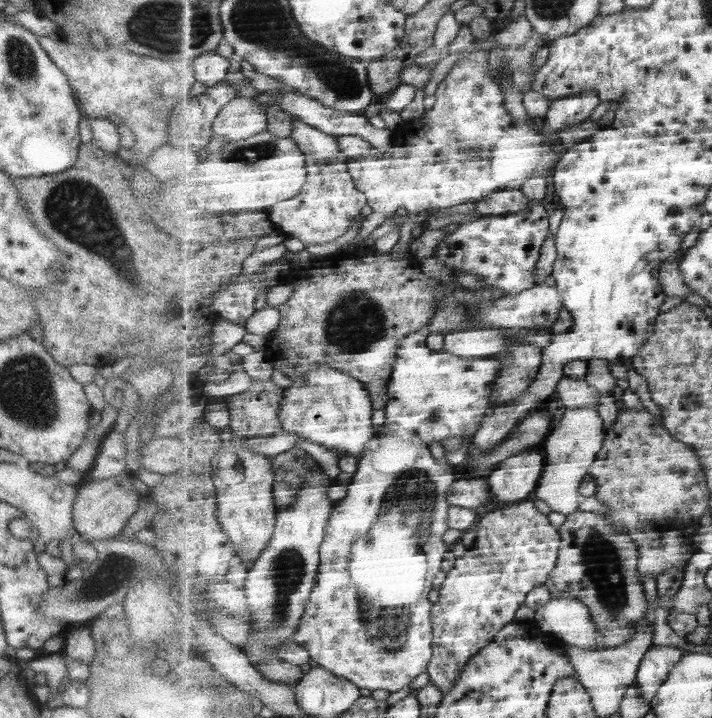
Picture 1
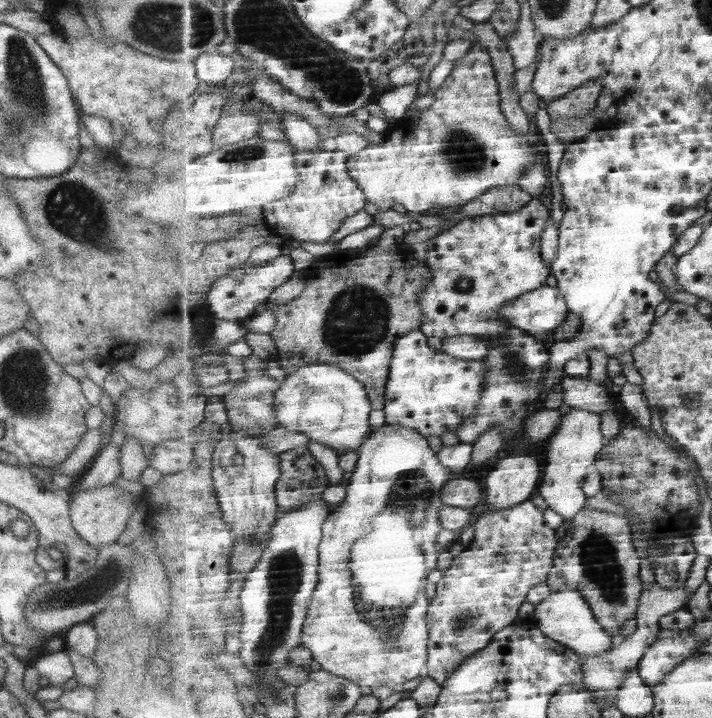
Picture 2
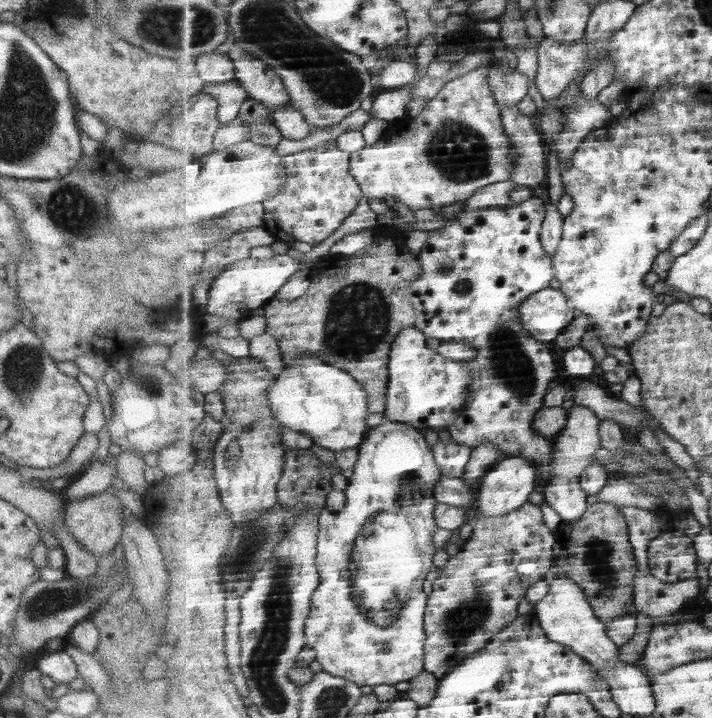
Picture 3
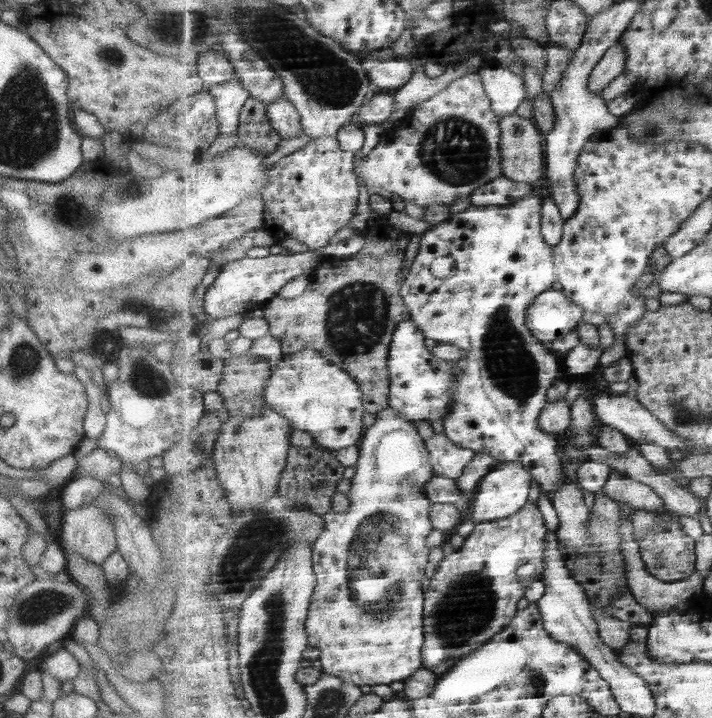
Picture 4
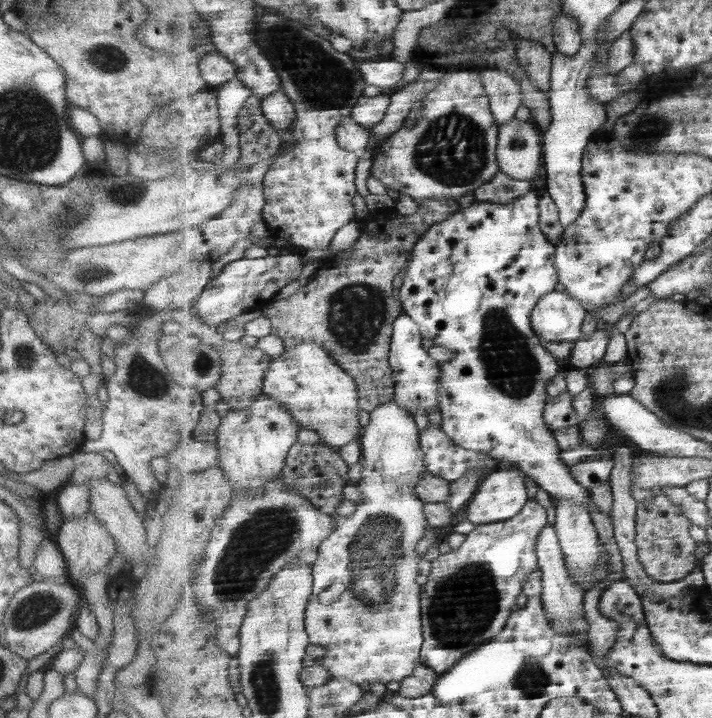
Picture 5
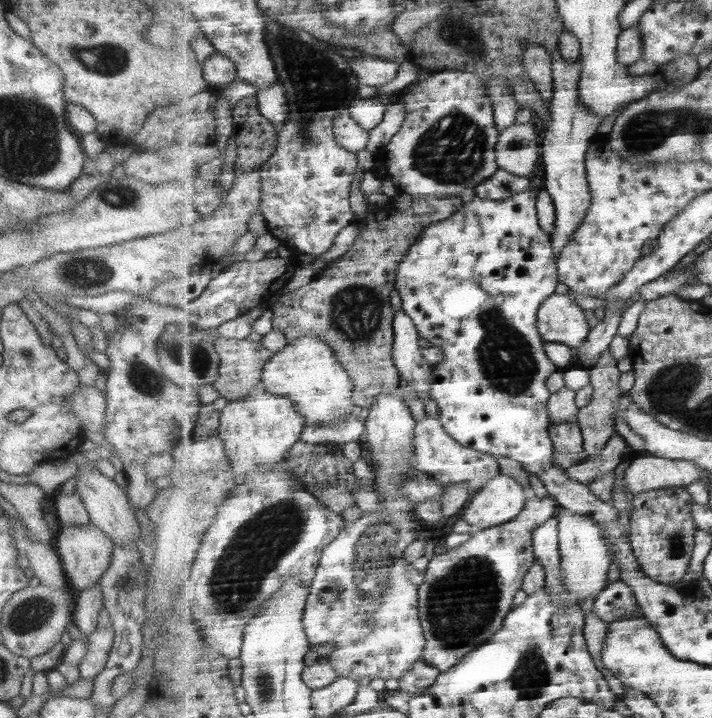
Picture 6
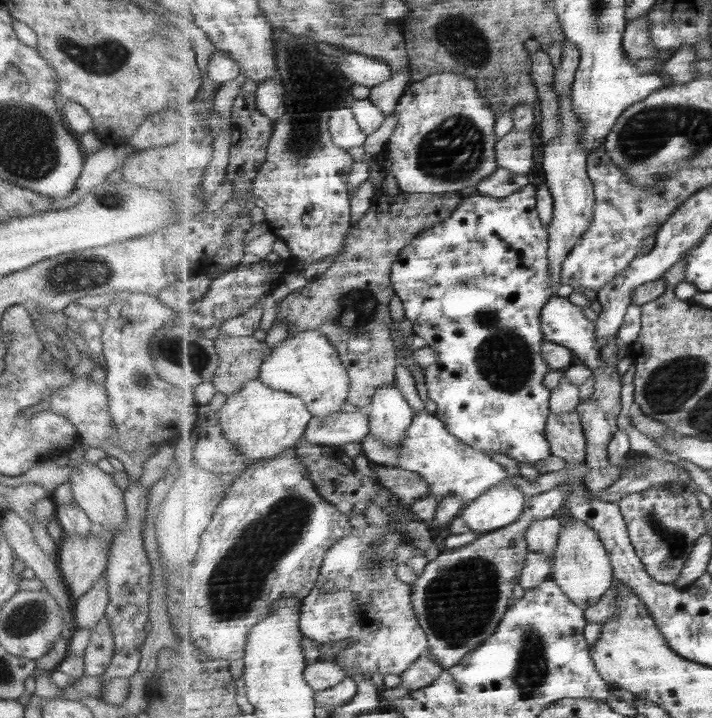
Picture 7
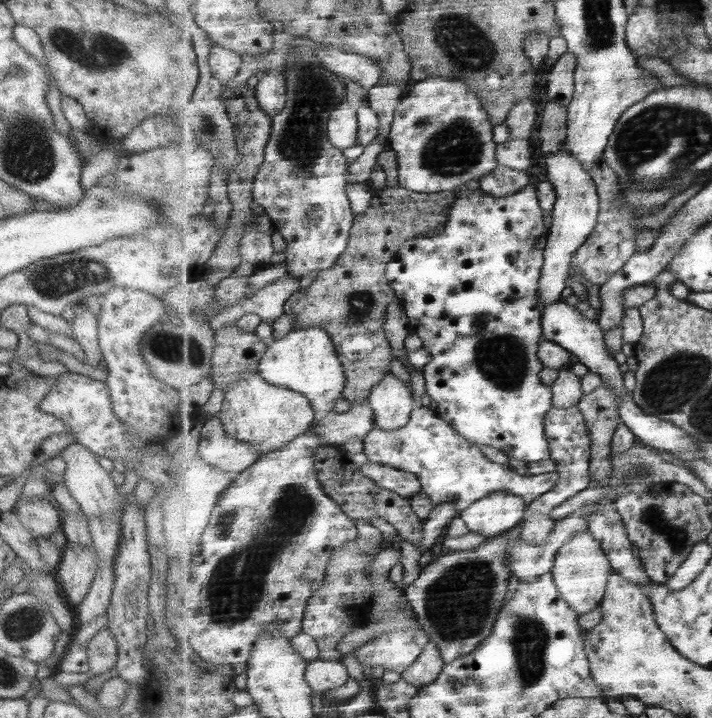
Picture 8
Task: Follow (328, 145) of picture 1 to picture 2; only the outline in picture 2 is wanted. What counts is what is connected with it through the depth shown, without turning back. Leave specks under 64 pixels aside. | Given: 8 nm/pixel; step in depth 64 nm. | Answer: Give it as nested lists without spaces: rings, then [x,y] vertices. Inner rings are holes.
[[[282,113],[287,140],[298,148],[298,151],[323,150],[320,130],[313,122],[306,119],[302,114]]]

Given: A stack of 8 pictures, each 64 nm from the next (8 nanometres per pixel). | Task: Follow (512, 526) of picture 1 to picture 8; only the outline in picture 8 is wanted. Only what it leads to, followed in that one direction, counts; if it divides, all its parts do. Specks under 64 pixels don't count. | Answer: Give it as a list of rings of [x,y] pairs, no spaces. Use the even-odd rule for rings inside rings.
[[[579,406],[569,409],[559,409],[553,407],[549,415],[545,418],[546,435],[550,444],[551,458],[556,462],[560,474],[560,482],[548,493],[541,495],[537,500],[528,504],[526,516],[534,512],[550,515],[558,506],[566,500],[575,496],[578,492],[587,490],[591,487],[589,476],[591,458],[591,437],[585,417]],[[521,524],[503,534],[487,538],[483,545],[471,551],[454,551],[451,554],[443,552],[429,566],[420,571],[419,576],[404,589],[412,612],[421,628],[430,636],[430,642],[436,644],[443,655],[446,664],[455,662],[458,658],[472,653],[479,644],[493,634],[495,622],[500,617],[503,605],[509,597],[509,578],[514,575],[507,558],[507,551],[514,540],[522,538]]]

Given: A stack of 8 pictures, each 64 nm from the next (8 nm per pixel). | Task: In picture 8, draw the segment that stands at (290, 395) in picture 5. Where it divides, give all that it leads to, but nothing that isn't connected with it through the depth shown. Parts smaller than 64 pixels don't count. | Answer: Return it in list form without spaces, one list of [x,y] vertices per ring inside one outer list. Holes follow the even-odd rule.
[[[319,327],[293,330],[281,339],[271,340],[260,362],[260,375],[275,386],[304,394],[318,416],[333,412],[335,402],[344,396],[348,378],[344,364],[329,333]]]

